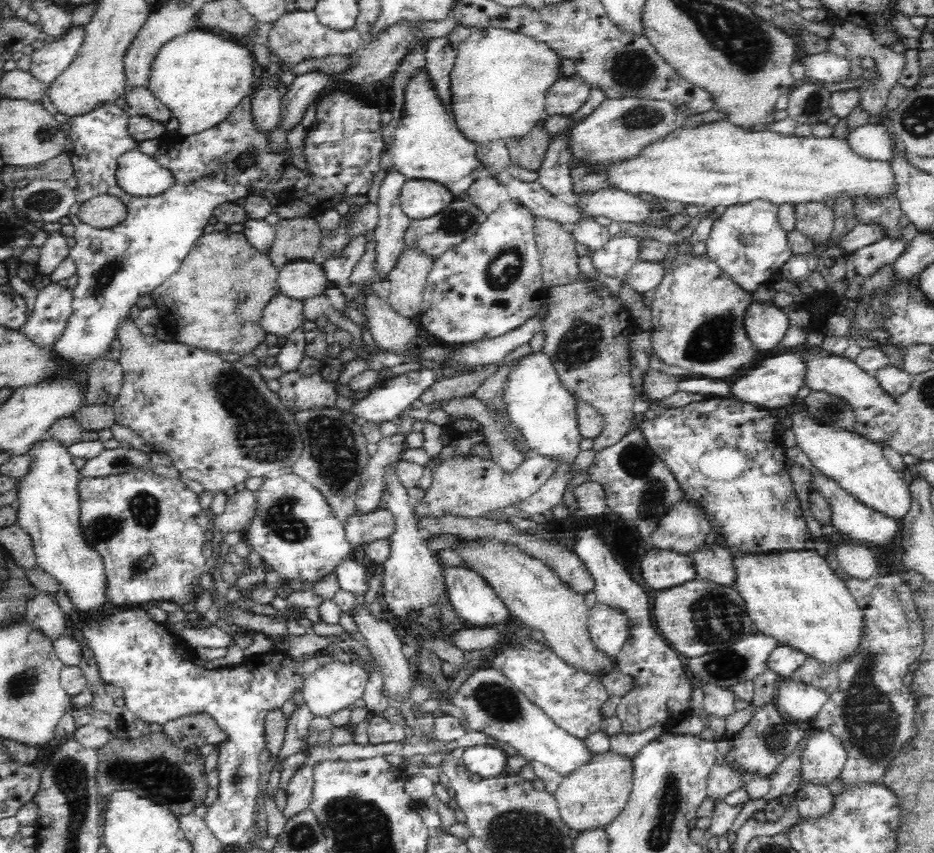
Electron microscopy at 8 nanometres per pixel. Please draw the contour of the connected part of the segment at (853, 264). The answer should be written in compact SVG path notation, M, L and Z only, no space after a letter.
M902 236L898 238L887 237L877 244L848 254L845 278L849 287L844 298L854 300L859 284L881 264L894 263L905 252L908 244Z

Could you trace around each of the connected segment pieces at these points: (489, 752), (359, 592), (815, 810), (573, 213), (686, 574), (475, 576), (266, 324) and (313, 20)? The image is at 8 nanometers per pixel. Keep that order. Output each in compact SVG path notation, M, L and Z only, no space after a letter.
M475 745L466 747L460 759L470 775L476 779L493 779L504 773L509 756L504 750L493 745Z
M349 554L341 558L334 567L334 576L340 589L353 593L356 598L364 598L369 590L369 580L365 580L365 568Z
M806 781L796 792L796 806L802 817L817 817L831 809L833 795L828 785Z
M508 176L506 189L512 202L523 204L532 214L557 220L564 225L572 225L584 217L576 206L564 203L558 195L549 192L540 182L524 182L520 178Z
M650 550L642 562L644 580L654 590L669 590L696 580L697 570L690 555Z
M444 565L441 571L448 597L450 597L450 604L467 625L472 624L472 627L495 627L505 626L509 623L510 611L496 595L495 590L477 572L464 567L464 565Z
M280 290L263 308L259 325L266 334L286 337L300 323L303 316L303 300L286 296Z
M298 8L292 12L284 13L278 18L268 35L268 46L280 57L280 61L282 61L280 69L284 72L286 71L284 66L295 66L295 64L309 58L321 59L325 56L349 55L361 47L362 41L362 35L356 28L339 31L327 27L318 19L315 10L306 12Z

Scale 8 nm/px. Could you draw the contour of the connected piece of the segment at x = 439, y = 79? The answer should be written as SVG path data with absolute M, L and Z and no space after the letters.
M446 38L428 39L425 47L426 64L424 69L431 82L431 87L446 113L454 116L450 76L455 65L456 50Z

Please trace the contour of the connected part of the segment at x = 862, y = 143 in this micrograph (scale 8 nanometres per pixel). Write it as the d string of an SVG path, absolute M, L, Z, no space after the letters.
M868 123L854 130L849 130L846 140L857 156L867 160L887 162L896 150L892 134L894 132L890 132L890 128L886 128L880 123Z

